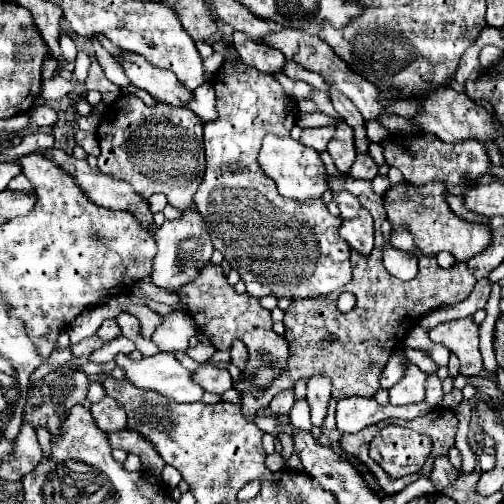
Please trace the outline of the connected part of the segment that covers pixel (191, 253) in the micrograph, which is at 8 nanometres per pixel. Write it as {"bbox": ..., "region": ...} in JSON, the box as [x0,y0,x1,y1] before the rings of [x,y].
{"bbox":[152,208,214,292],"region":[[[190,208],[184,212],[184,216],[180,220],[166,220],[158,232],[154,234],[154,240],[158,244],[158,252],[154,256],[154,264],[152,264],[152,284],[154,286],[162,286],[168,288],[172,292],[180,290],[180,284],[188,284],[196,278],[196,272],[210,262],[210,256],[214,252],[212,248],[212,240],[206,232],[206,226],[202,222],[202,218],[198,216],[196,208]]]}

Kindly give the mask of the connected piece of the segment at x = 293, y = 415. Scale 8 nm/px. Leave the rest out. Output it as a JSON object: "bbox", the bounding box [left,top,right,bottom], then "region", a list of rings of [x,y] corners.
{"bbox":[290,400,312,430],"region":[[[302,400],[302,402],[294,402],[294,408],[290,410],[290,420],[296,428],[306,428],[312,430],[312,422],[310,422],[310,410],[308,410],[308,402]]]}

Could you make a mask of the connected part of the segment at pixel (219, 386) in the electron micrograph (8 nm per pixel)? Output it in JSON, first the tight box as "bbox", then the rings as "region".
{"bbox":[192,364,232,394],"region":[[[200,364],[192,372],[192,380],[204,388],[204,392],[212,394],[224,394],[226,390],[232,388],[232,376],[228,370],[220,370],[212,364]]]}

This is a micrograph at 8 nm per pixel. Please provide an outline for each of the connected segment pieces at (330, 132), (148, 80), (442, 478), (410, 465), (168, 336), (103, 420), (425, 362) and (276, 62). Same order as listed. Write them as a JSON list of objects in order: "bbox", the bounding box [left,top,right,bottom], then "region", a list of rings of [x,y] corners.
[{"bbox":[300,126,334,152],"region":[[[322,126],[322,128],[306,128],[300,136],[300,144],[314,148],[316,152],[326,152],[326,146],[330,138],[334,136],[334,126]]]},{"bbox":[114,50,192,106],"region":[[[122,50],[114,60],[124,68],[130,84],[150,92],[158,102],[168,106],[186,106],[192,100],[192,92],[186,90],[172,72],[150,66],[144,56]]]},{"bbox":[430,456,460,490],"region":[[[446,456],[436,458],[436,462],[434,462],[434,470],[432,470],[432,474],[430,474],[430,480],[432,480],[432,484],[434,484],[436,490],[444,490],[444,488],[448,488],[452,482],[456,482],[458,476],[460,476],[458,470],[450,464],[450,460],[448,460]]]},{"bbox":[370,426,432,478],"region":[[[400,426],[382,428],[370,442],[370,458],[392,478],[418,472],[430,456],[432,440]]]},{"bbox":[152,312,196,352],"region":[[[174,312],[172,316],[164,318],[164,324],[156,328],[152,334],[152,342],[162,352],[186,352],[190,336],[196,334],[196,324],[186,312]]]},{"bbox":[90,396,128,434],"region":[[[104,396],[100,402],[92,404],[90,412],[104,434],[120,432],[128,424],[128,414],[124,412],[124,408],[120,408],[120,402],[112,400],[110,396]]]},{"bbox":[405,347,438,375],"region":[[[410,347],[405,348],[405,355],[408,360],[417,365],[427,375],[434,374],[438,367],[424,352]]]},{"bbox":[232,32,286,76],"region":[[[242,32],[232,34],[232,44],[234,44],[236,52],[240,54],[242,62],[248,64],[248,66],[254,66],[258,72],[272,74],[272,76],[284,72],[286,58],[280,50],[270,48],[266,44],[260,44],[256,40],[250,40]]]}]

